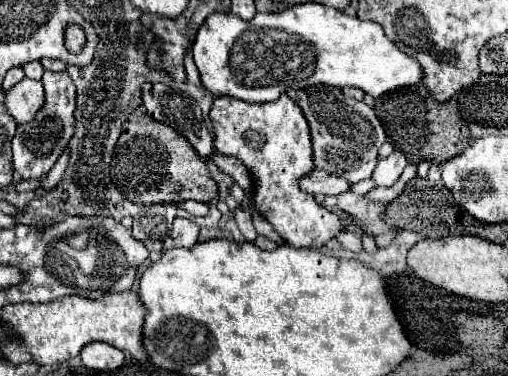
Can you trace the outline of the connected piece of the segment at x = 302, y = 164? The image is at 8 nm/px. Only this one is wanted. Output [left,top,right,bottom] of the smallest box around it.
[209,92,341,248]

